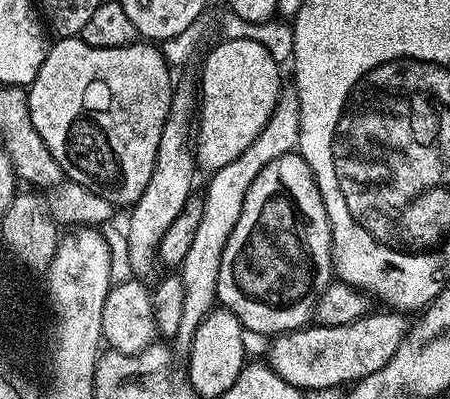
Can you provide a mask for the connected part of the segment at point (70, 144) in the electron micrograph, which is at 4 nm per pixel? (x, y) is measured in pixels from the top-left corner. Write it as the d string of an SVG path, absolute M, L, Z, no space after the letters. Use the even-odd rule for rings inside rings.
M58 38L47 47L44 62L40 66L36 78L28 86L30 117L32 126L36 126L36 134L40 134L40 138L44 138L44 146L48 146L48 150L52 150L52 158L56 158L67 181L91 188L96 194L105 197L109 204L115 206L121 206L121 204L133 206L138 201L140 194L144 194L144 188L148 186L148 178L152 178L156 150L160 146L160 134L164 130L164 122L170 113L170 104L174 101L176 84L170 81L170 72L172 72L171 65L163 56L161 47L150 42L135 42L123 48L93 48L85 44L81 38Z

